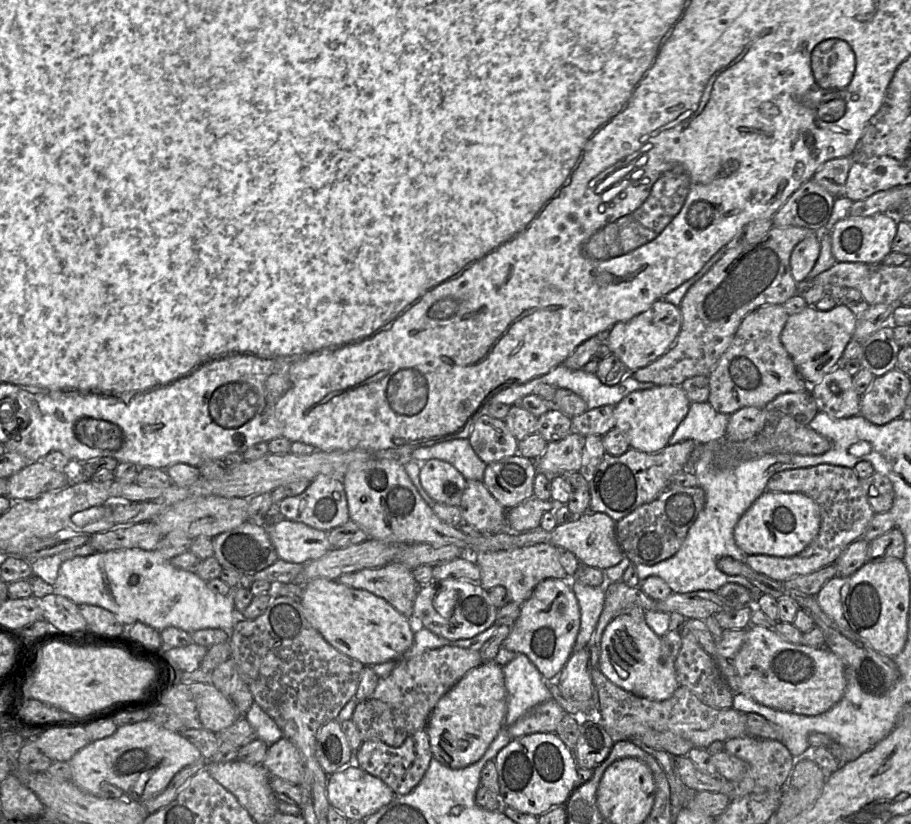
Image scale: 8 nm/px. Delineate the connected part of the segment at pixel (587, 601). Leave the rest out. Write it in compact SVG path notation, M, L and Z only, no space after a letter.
M570 579L570 584L580 608L580 627L574 644L574 650L580 650L587 646L602 613L604 590L575 579Z

